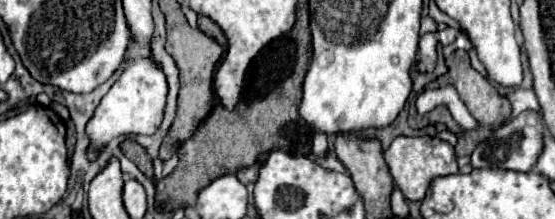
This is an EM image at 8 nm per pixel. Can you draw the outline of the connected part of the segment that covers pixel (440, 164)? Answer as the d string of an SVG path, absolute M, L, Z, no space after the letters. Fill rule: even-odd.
M399 135L391 143L391 147L383 153L383 157L385 157L385 163L389 165L389 171L393 175L395 185L401 189L401 193L409 201L423 201L425 191L427 191L427 187L431 185L433 179L458 172L454 147L445 141L440 141L438 143L438 153L433 153L433 145L427 139Z

